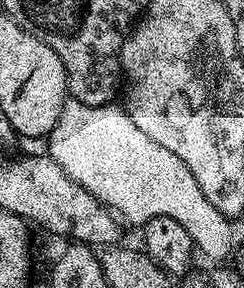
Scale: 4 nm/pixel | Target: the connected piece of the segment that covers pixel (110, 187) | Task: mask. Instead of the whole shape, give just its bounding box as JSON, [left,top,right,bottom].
[49,98,222,259]

